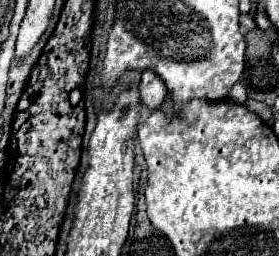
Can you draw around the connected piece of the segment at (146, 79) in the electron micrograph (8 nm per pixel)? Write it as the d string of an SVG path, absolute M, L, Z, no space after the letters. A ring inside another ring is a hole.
M144 71L142 81L140 81L140 101L148 109L156 111L164 103L164 97L166 97L164 81L160 81L158 75L152 75L152 71Z

